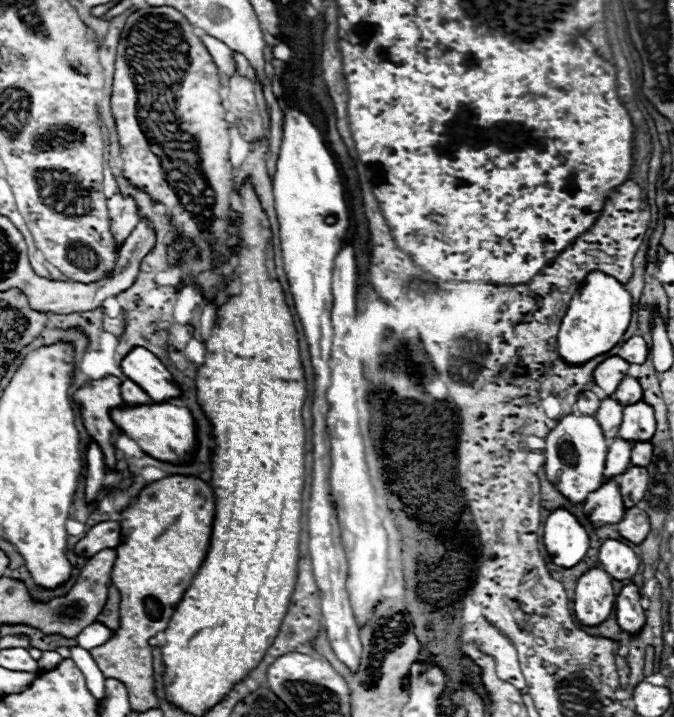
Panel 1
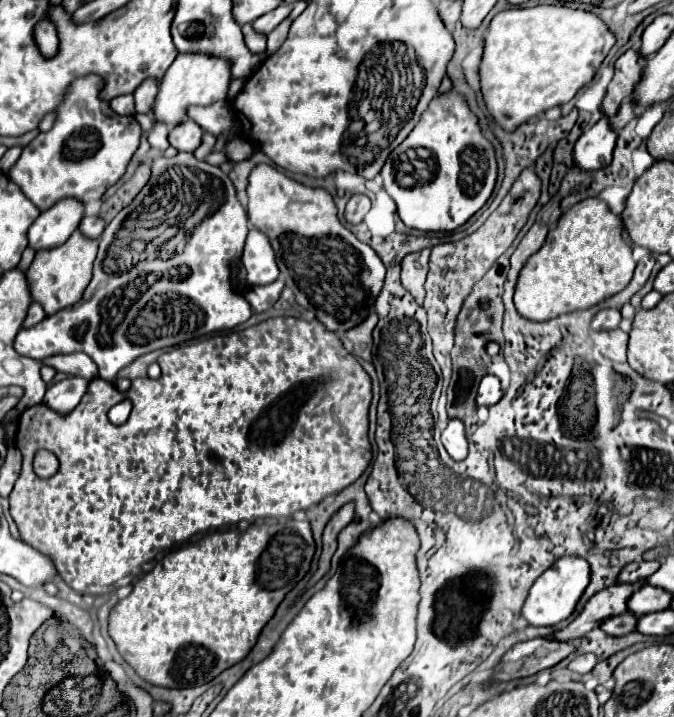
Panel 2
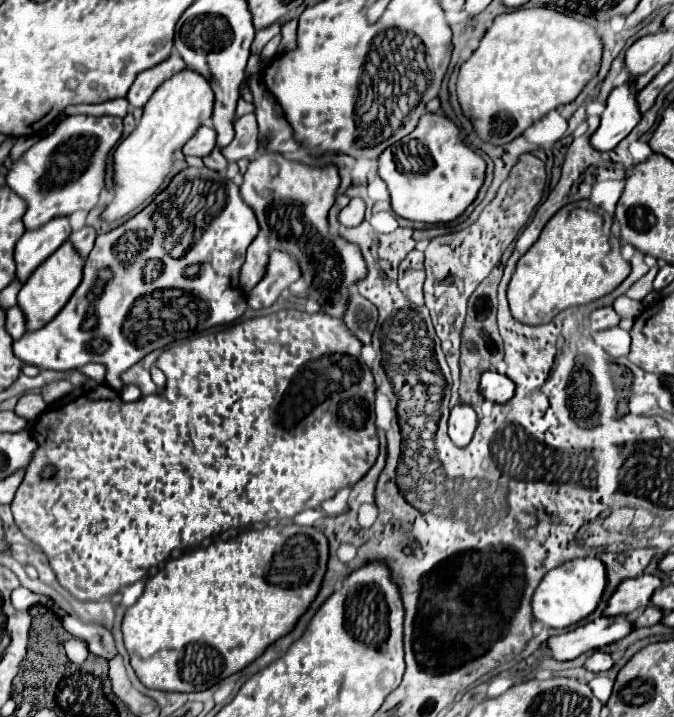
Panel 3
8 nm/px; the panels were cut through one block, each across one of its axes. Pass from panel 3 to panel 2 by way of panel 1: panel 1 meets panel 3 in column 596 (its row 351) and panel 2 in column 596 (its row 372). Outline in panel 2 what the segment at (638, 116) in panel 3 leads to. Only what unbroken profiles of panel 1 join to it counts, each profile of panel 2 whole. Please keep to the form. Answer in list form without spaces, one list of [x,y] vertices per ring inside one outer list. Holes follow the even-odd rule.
[[[600,118],[588,132],[584,132],[574,146],[576,168],[590,172],[612,162],[612,150],[618,134],[610,130],[610,118]]]

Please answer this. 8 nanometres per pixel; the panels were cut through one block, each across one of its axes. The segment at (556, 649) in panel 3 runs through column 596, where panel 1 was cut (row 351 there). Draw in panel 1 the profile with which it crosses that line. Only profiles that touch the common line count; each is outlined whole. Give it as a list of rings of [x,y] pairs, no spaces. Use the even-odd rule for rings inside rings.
[[[632,336],[620,346],[618,356],[622,356],[628,364],[642,364],[648,358],[648,344],[642,336]]]

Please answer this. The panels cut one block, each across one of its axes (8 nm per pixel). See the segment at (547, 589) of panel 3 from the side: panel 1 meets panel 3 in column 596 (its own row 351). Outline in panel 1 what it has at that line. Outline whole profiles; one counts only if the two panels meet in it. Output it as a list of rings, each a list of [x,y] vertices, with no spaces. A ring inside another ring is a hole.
[[[588,272],[580,294],[570,300],[558,332],[558,352],[568,364],[582,364],[598,354],[608,352],[620,342],[632,318],[632,296],[614,276],[604,272]]]

